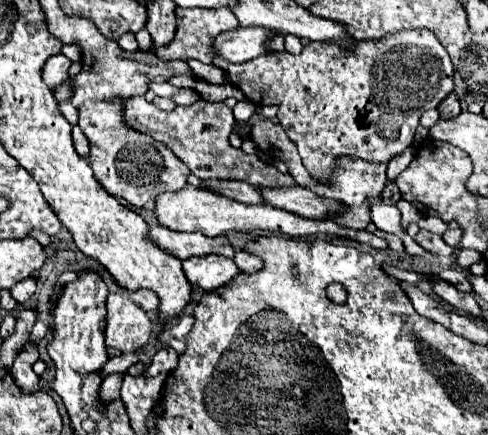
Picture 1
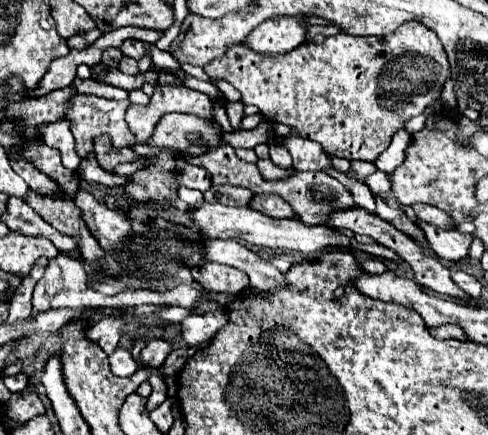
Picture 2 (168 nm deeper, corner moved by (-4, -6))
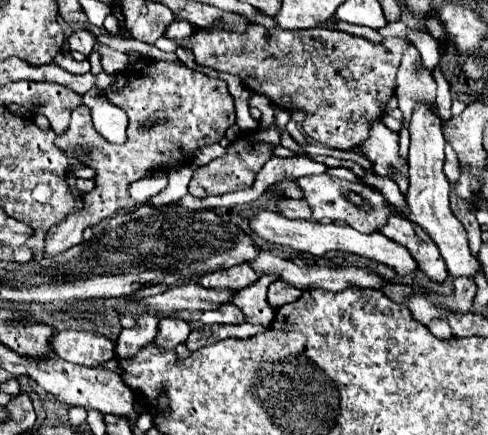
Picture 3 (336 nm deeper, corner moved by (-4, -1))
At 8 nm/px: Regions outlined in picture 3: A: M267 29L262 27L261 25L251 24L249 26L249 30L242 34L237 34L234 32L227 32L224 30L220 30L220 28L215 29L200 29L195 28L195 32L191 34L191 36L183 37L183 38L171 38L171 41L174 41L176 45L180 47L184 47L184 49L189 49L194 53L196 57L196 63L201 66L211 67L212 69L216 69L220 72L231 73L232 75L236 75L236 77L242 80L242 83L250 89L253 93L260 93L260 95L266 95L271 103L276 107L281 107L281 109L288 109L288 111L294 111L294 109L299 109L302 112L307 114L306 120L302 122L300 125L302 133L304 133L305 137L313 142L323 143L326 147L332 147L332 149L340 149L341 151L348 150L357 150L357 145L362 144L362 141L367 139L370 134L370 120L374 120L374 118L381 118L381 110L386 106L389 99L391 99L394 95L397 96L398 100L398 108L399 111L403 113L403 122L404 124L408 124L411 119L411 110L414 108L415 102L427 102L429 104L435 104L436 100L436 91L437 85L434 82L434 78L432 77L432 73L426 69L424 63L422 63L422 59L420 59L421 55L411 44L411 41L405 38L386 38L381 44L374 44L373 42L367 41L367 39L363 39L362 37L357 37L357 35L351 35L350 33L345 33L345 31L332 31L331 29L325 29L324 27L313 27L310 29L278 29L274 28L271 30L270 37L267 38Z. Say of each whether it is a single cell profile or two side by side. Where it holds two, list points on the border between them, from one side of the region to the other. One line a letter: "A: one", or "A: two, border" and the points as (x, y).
A: two, border (411, 44), (408, 44), (402, 50), (395, 76), (394, 94)

